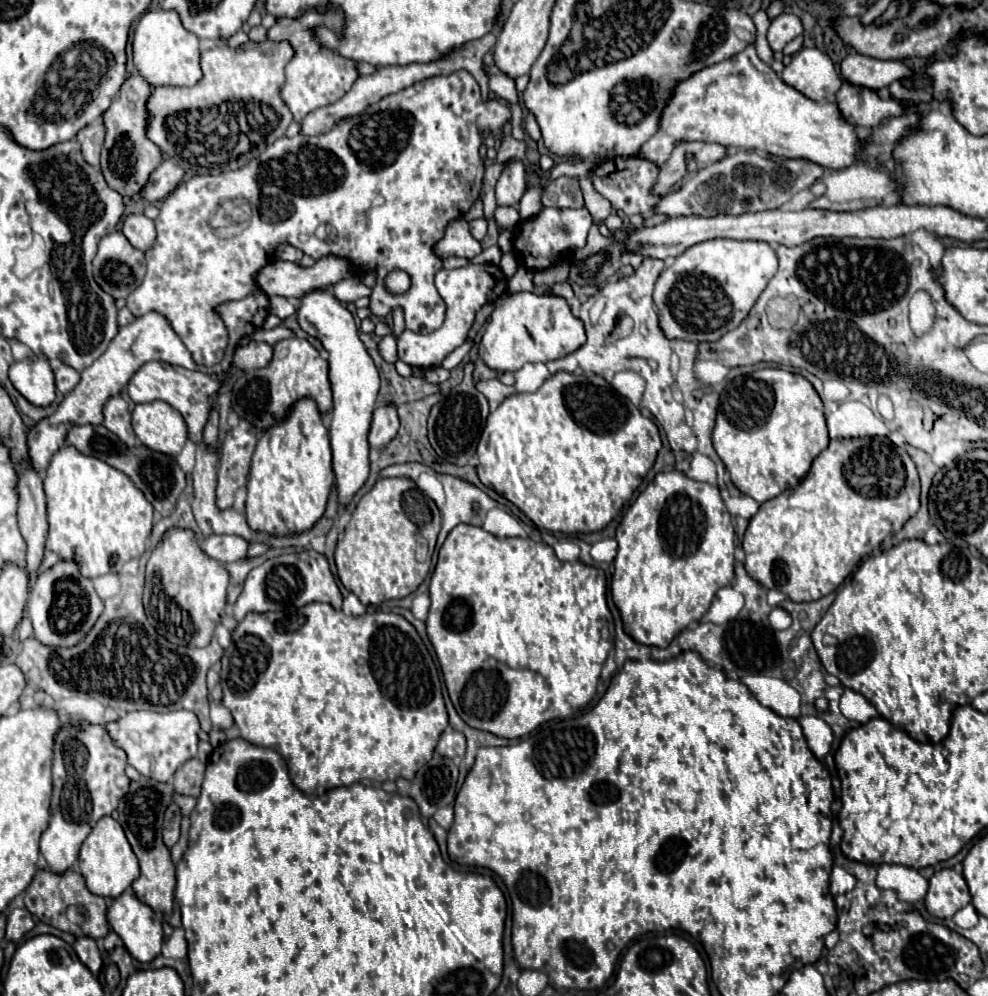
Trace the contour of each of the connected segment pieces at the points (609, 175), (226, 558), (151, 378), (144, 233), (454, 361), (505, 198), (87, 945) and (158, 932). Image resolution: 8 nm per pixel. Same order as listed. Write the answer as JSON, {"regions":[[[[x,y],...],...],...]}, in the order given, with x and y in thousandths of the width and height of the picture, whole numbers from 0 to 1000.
{"regions":[[[[623,158],[621,162],[611,162],[609,166],[605,166],[599,174],[599,182],[601,182],[603,192],[611,196],[623,212],[630,212],[634,216],[648,214],[652,220],[656,220],[662,214],[660,208],[666,204],[666,198],[658,196],[658,188],[664,182],[664,176],[666,176],[666,168],[662,164],[656,164],[656,160]]],[[[215,537],[209,543],[204,543],[204,551],[215,561],[221,561],[225,565],[235,565],[249,559],[251,543],[243,537]]],[[[150,362],[146,364],[130,383],[128,387],[128,395],[136,405],[150,405],[150,403],[158,403],[164,401],[170,407],[174,407],[176,411],[180,411],[190,427],[190,435],[192,439],[202,445],[204,443],[204,433],[206,427],[211,423],[211,413],[217,407],[217,399],[221,395],[221,391],[225,389],[227,381],[231,379],[231,374],[227,377],[206,377],[202,372],[192,372],[186,368],[178,368],[172,364],[164,364],[164,362]]],[[[130,216],[123,226],[123,234],[128,240],[142,252],[152,252],[154,244],[158,244],[158,230],[156,222],[148,216]]],[[[472,340],[470,346],[466,346],[464,350],[460,350],[460,352],[449,360],[449,366],[447,366],[447,368],[451,368],[451,370],[460,370],[460,368],[474,356],[474,352],[478,350],[478,346],[480,346],[480,342],[478,342],[478,340]]],[[[526,160],[512,162],[506,180],[502,184],[502,204],[524,208],[530,192],[532,192],[532,164]]],[[[79,941],[75,947],[75,953],[81,965],[99,981],[99,977],[103,975],[103,959],[101,959],[97,945],[91,941]]],[[[126,895],[123,899],[113,903],[113,909],[109,911],[109,927],[113,931],[113,935],[117,935],[121,939],[121,943],[126,945],[128,953],[132,955],[132,959],[144,967],[154,965],[166,947],[166,937],[164,937],[164,919],[158,917],[154,911],[150,911],[148,907],[144,907],[142,903],[138,903],[138,899],[134,895]]]]}

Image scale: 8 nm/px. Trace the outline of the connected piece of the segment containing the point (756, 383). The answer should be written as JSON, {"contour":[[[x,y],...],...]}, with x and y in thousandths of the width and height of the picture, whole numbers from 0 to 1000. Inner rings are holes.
{"contour":[[[767,370],[755,379],[745,379],[743,383],[739,383],[729,397],[727,421],[721,443],[725,455],[735,467],[735,473],[739,475],[741,485],[767,505],[789,497],[798,489],[806,489],[810,481],[818,475],[828,455],[838,449],[838,431],[832,409],[832,401],[822,389],[822,385],[812,377],[794,370]]]}

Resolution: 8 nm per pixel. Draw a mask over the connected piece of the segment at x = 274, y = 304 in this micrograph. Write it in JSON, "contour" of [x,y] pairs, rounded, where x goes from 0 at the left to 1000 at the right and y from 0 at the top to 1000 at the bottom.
{"contour":[[[273,298],[273,314],[281,316],[283,320],[289,320],[289,318],[294,318],[294,316],[300,314],[300,308],[289,298]]]}

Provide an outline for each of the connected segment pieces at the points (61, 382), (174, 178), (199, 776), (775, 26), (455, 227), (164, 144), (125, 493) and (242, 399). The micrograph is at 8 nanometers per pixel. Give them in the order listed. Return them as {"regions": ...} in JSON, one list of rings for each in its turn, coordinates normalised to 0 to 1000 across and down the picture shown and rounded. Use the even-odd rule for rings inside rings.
{"regions":[[[[61,364],[57,370],[55,370],[55,377],[57,377],[57,389],[61,395],[71,395],[79,383],[81,383],[81,374],[75,370],[75,368],[69,368],[65,364]]],[[[168,160],[154,176],[152,176],[152,182],[148,186],[148,190],[144,192],[144,198],[150,200],[150,202],[160,202],[160,200],[166,200],[170,194],[174,194],[178,190],[178,186],[184,182],[186,178],[186,170]]],[[[190,762],[178,776],[176,776],[176,792],[180,798],[192,798],[192,800],[200,800],[202,798],[202,790],[206,784],[206,774],[209,774],[209,766],[204,766],[202,762]]],[[[791,13],[791,15],[787,15],[787,17],[779,23],[777,43],[779,43],[781,51],[791,51],[798,41],[802,41],[804,37],[808,37],[808,35],[812,35],[812,33],[814,33],[812,21],[810,21],[806,15]]],[[[466,218],[466,220],[460,220],[457,224],[453,224],[447,240],[439,248],[439,254],[445,260],[457,258],[457,256],[460,258],[478,260],[478,258],[482,258],[482,256],[488,254],[488,248],[486,248],[486,242],[482,242],[476,236],[474,222],[470,218]]],[[[251,41],[245,47],[219,47],[204,53],[204,73],[206,77],[196,87],[158,87],[150,99],[152,126],[150,138],[172,158],[184,162],[184,168],[192,174],[219,176],[225,172],[235,172],[251,164],[263,150],[283,140],[291,126],[298,121],[291,105],[283,99],[283,87],[287,85],[287,67],[296,59],[298,51],[291,41]]],[[[67,447],[55,455],[47,471],[45,493],[49,503],[49,525],[51,525],[47,551],[59,555],[63,561],[77,561],[81,565],[81,575],[85,579],[95,581],[107,575],[121,575],[126,565],[146,555],[148,549],[146,545],[154,531],[154,507],[123,473],[111,469],[101,461],[81,457],[77,449]]],[[[294,338],[277,346],[277,358],[271,368],[257,370],[241,379],[235,391],[235,411],[241,419],[263,431],[271,431],[279,423],[287,421],[294,407],[306,399],[316,399],[322,405],[324,415],[330,415],[336,409],[332,362],[310,340]]]]}

